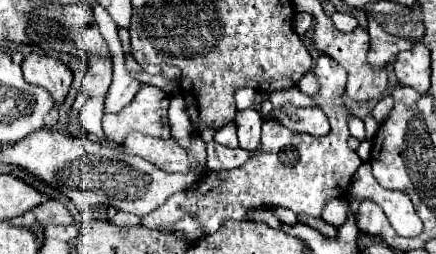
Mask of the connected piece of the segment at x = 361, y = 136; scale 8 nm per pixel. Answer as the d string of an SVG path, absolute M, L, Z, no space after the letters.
M349 118L347 124L349 124L351 136L355 136L357 140L365 140L365 126L363 126L363 120L359 120L359 118Z

